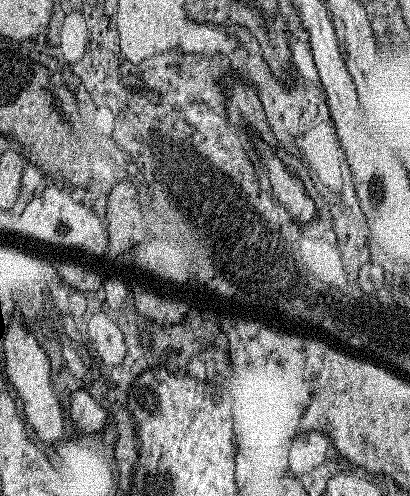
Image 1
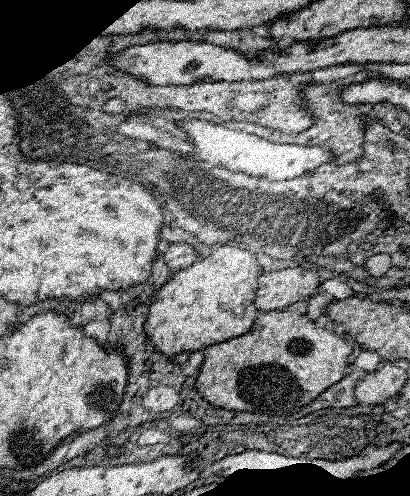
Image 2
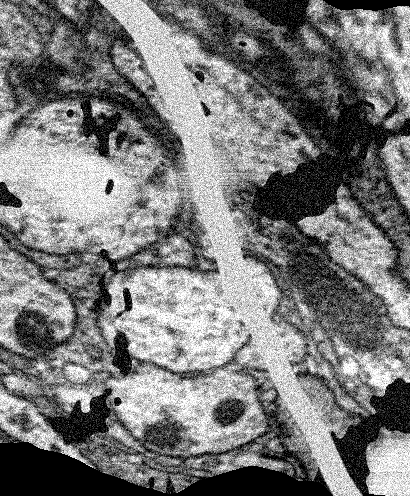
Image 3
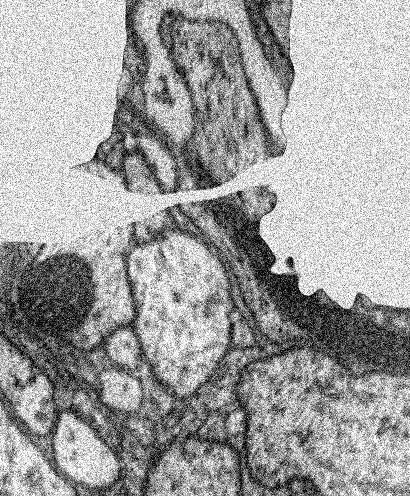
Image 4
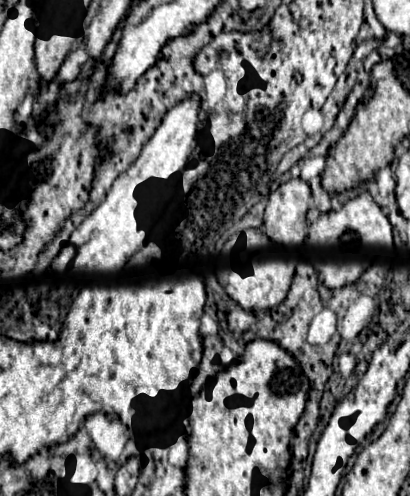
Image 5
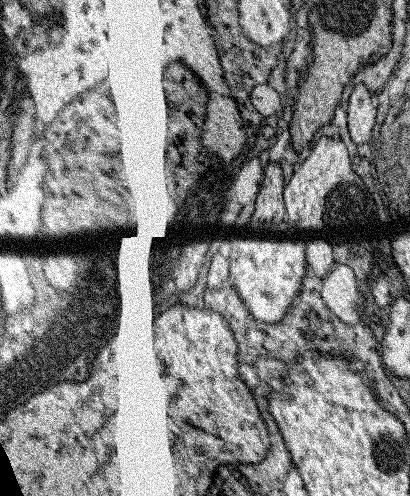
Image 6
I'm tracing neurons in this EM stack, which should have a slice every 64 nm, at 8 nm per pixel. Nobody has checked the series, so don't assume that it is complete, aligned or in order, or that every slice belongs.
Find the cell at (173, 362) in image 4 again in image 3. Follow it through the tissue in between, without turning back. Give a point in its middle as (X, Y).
(190, 321)

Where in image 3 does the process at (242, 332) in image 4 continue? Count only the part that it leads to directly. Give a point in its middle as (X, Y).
(174, 250)

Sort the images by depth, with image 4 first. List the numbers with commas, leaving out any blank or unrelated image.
4, 6, 1, 2, 5, 3

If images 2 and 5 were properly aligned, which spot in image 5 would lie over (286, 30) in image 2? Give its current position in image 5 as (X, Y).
(36, 87)

